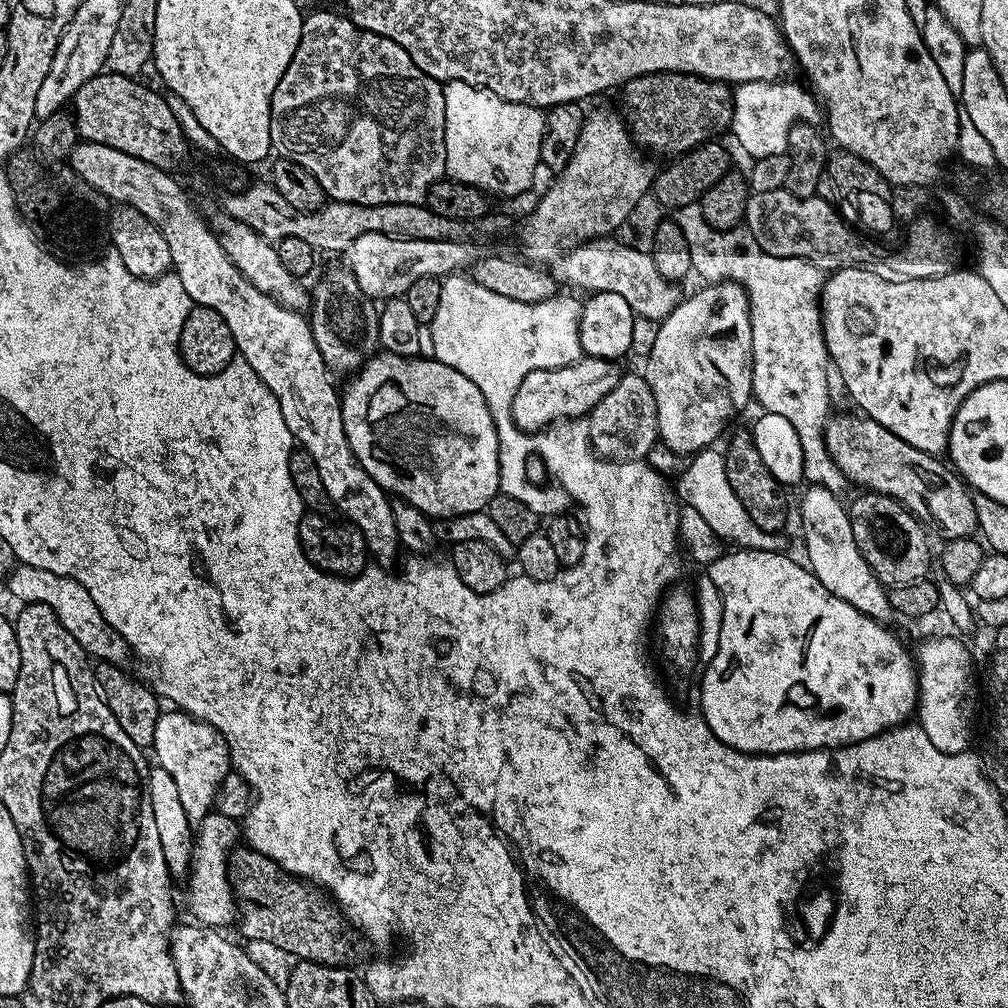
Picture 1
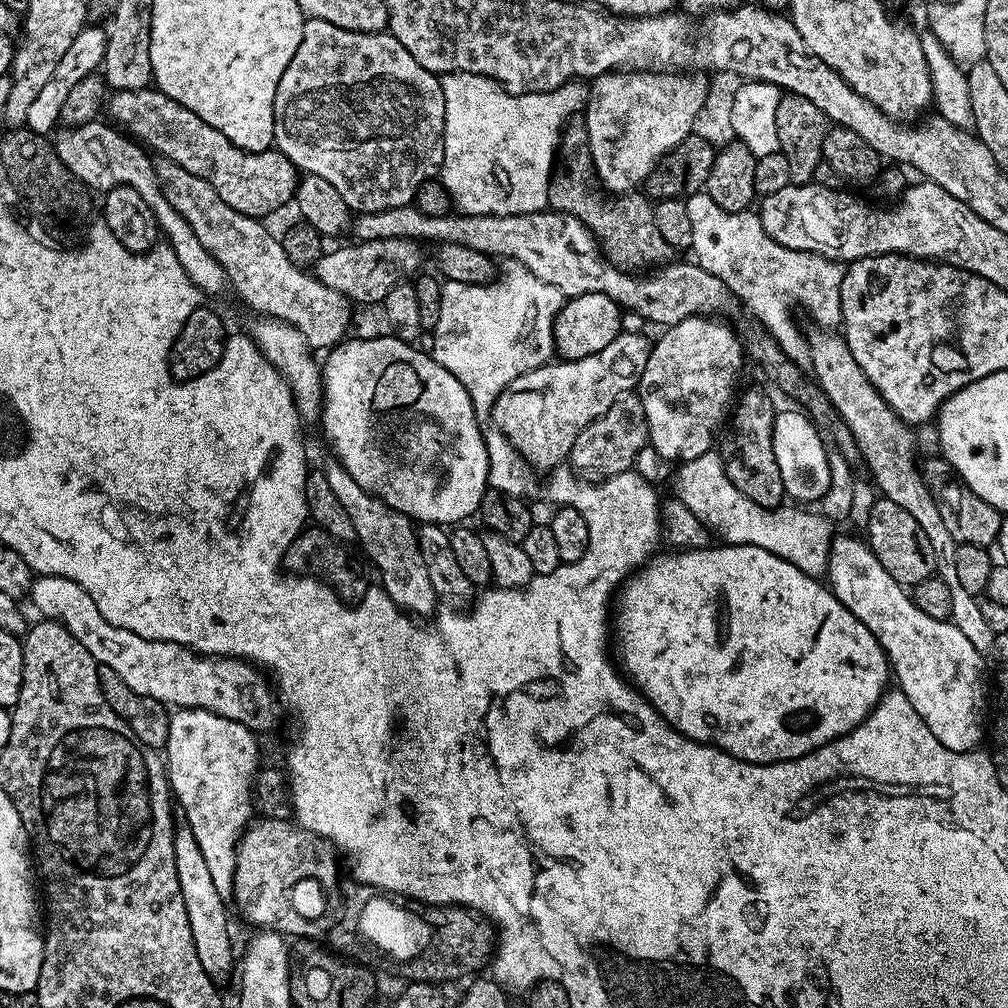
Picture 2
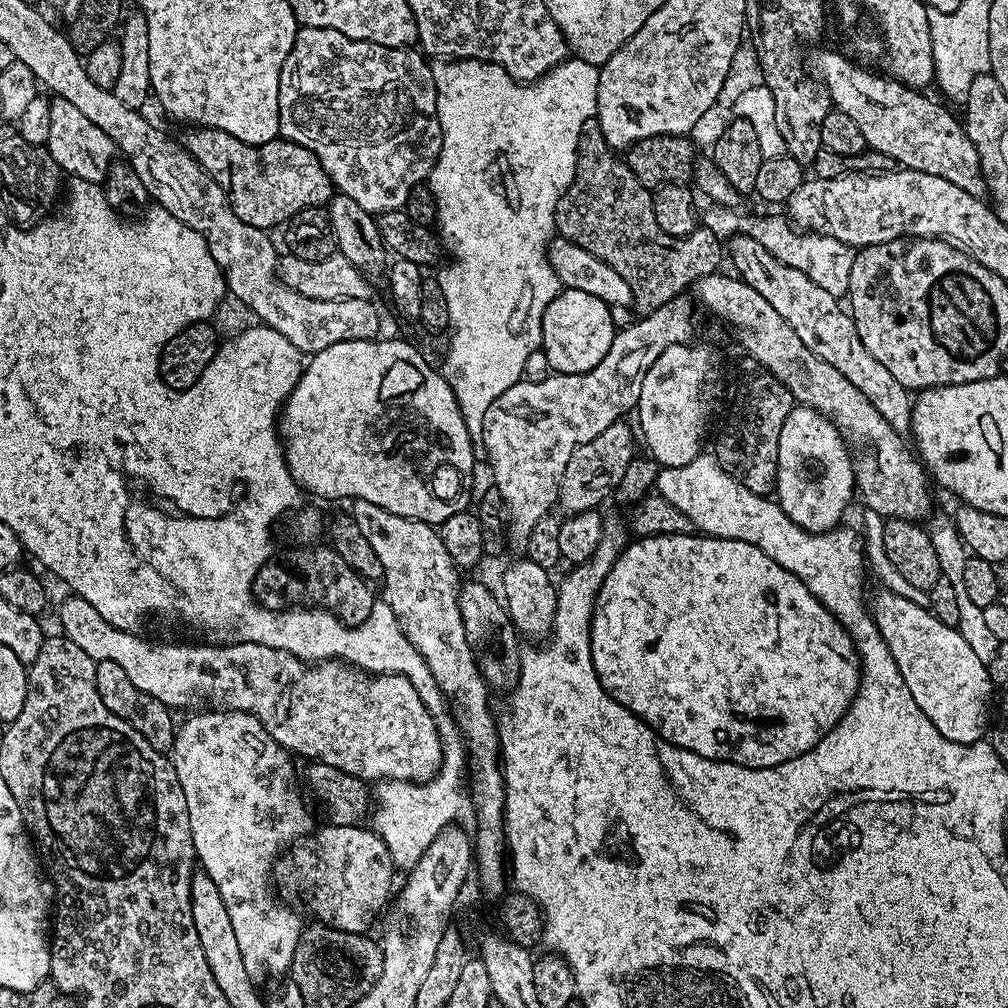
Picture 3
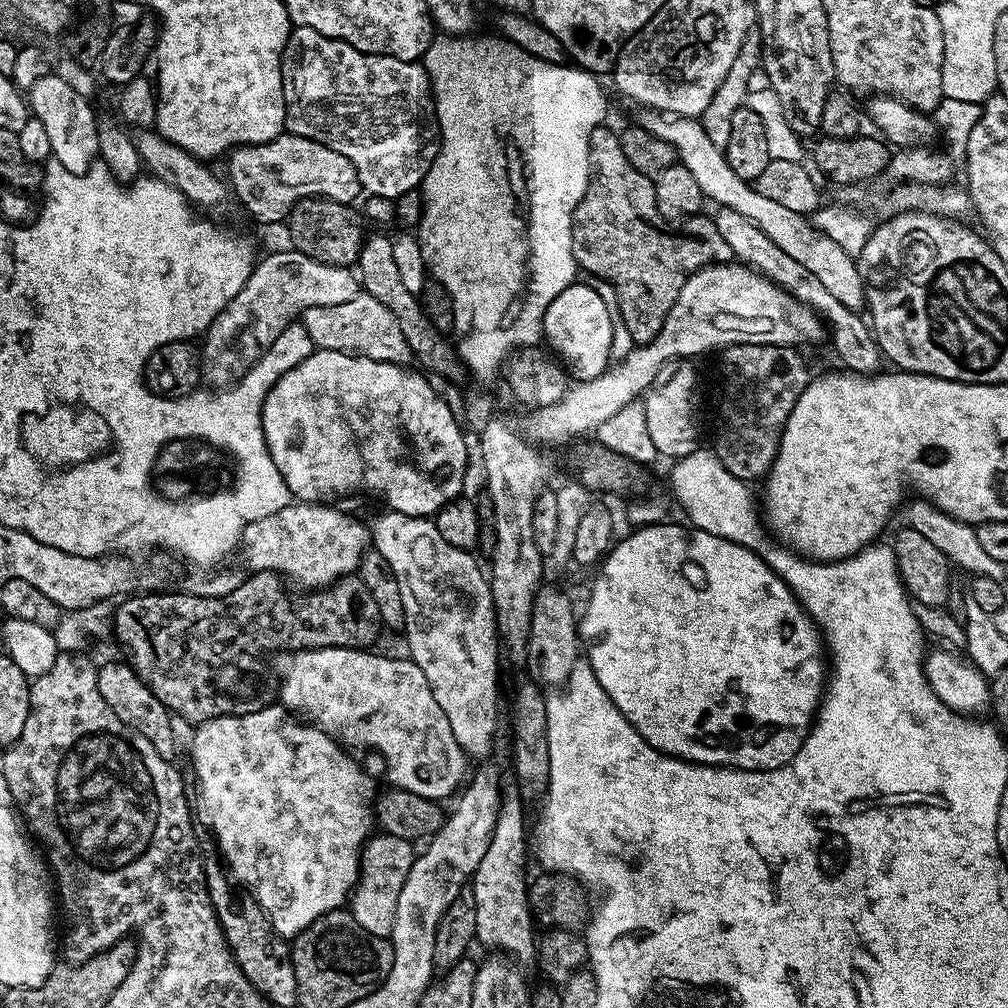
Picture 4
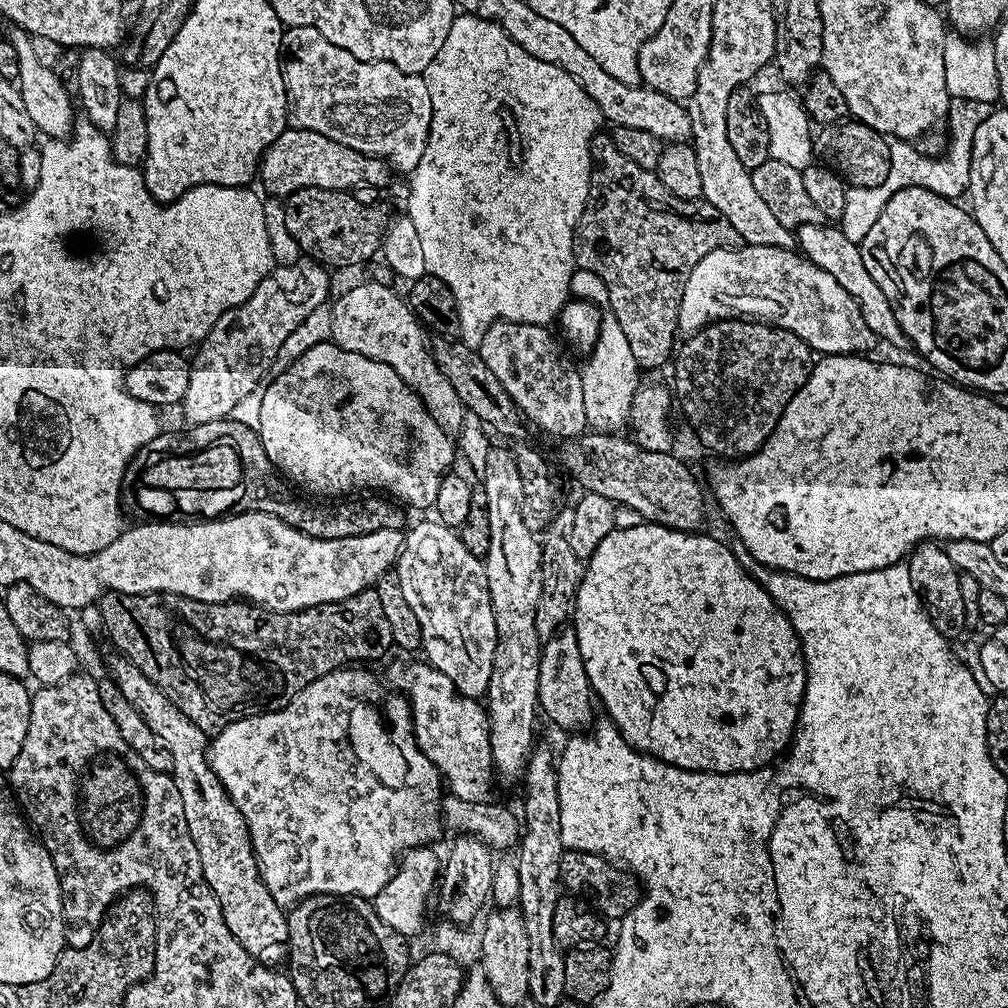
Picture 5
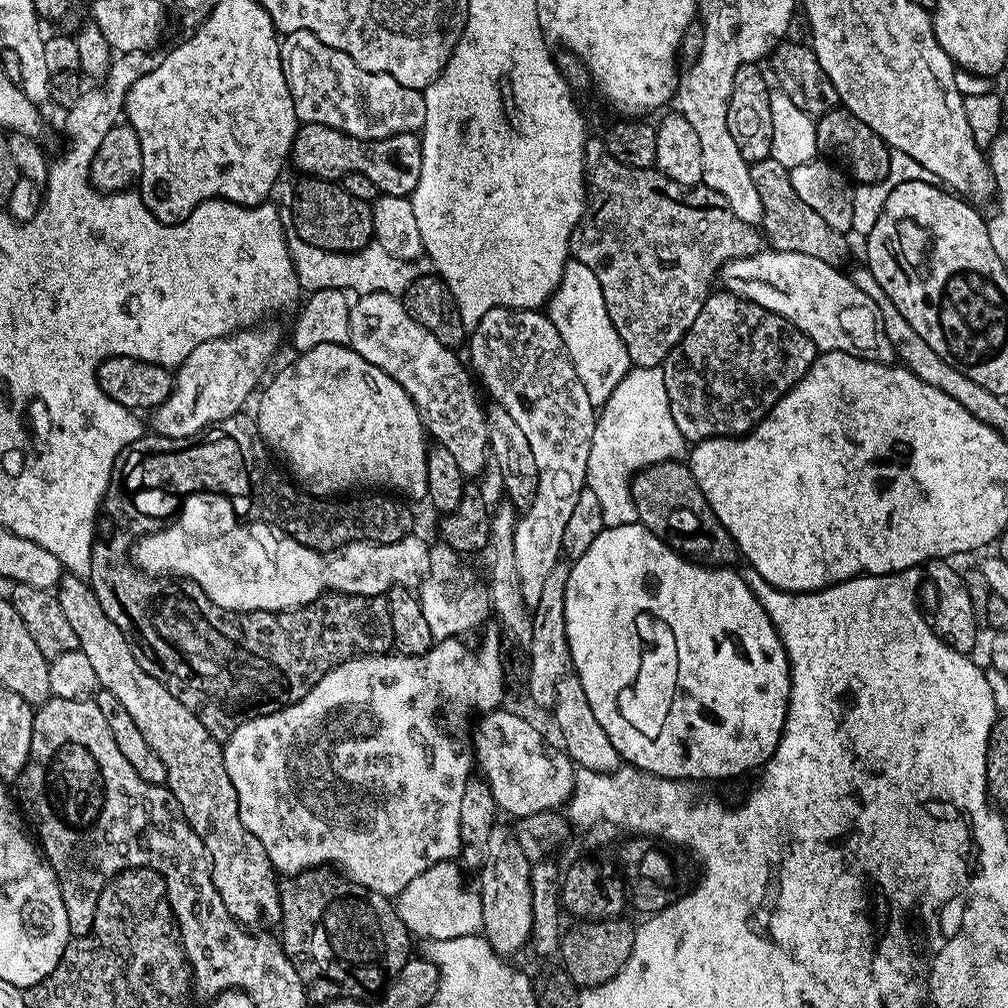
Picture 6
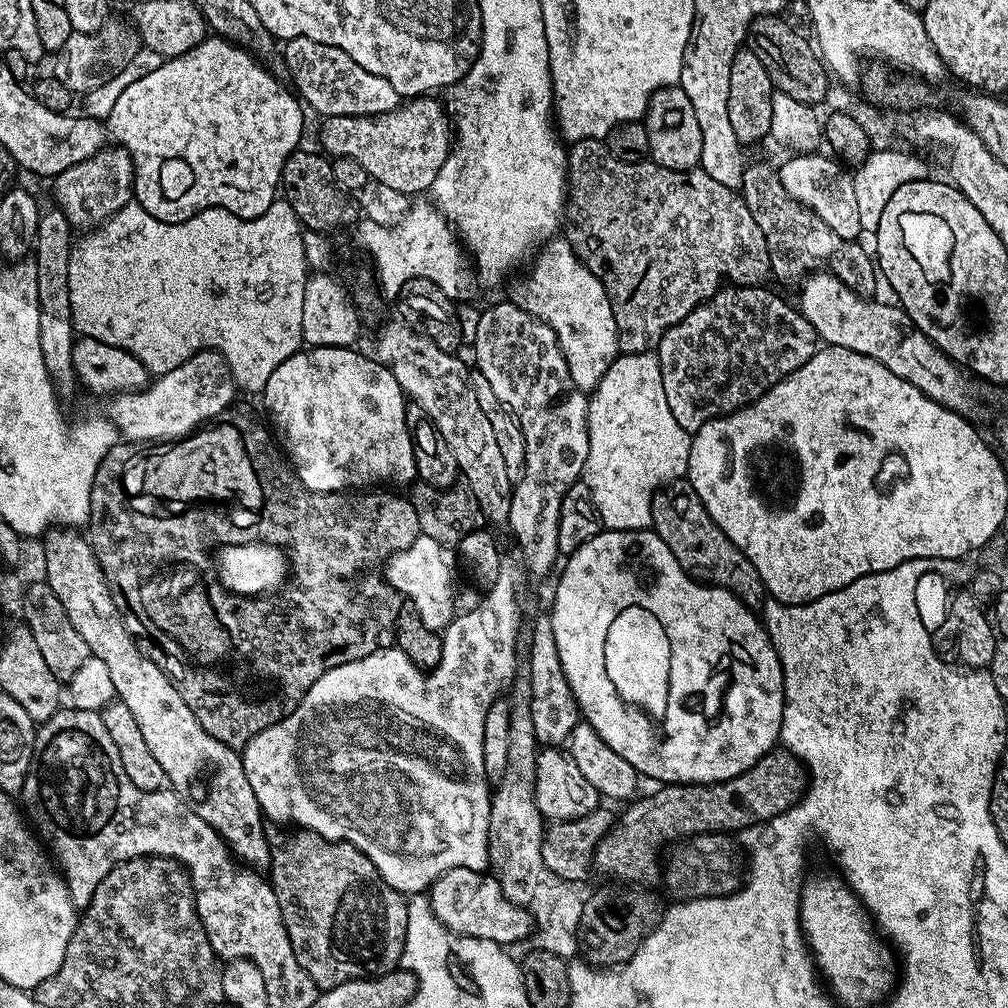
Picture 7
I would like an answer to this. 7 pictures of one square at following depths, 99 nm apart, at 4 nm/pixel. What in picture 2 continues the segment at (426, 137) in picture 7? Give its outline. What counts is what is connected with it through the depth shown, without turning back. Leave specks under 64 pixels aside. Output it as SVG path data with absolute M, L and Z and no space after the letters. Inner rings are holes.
M152 86L137 92L113 91L107 97L107 106L113 125L119 126L157 157L172 160L182 170L190 170L190 174L198 174L210 182L226 206L247 216L265 218L283 204L293 203L298 170L279 150L247 152L234 146L222 130L214 130L210 122L202 122L198 114L186 110L186 106Z

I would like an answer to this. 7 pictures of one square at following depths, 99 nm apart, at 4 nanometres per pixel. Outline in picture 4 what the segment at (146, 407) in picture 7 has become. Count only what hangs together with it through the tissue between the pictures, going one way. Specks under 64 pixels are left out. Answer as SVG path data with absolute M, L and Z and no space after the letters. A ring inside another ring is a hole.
M295 250L288 252L272 252L264 261L257 263L248 275L247 280L234 294L234 298L214 318L214 322L203 333L202 341L202 376L212 386L227 386L235 384L240 377L245 376L252 365L282 334L282 330L293 323L308 308L333 308L342 302L350 302L350 298L361 295L361 281L351 267L339 268L333 264L323 264L306 254Z

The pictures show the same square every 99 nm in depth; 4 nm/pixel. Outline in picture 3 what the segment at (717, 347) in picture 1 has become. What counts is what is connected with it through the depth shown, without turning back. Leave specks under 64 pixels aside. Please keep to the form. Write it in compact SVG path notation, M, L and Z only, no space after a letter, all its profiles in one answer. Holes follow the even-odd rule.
M675 344L662 350L662 354L658 354L658 362L654 362L654 366L650 366L650 370L646 370L642 377L642 394L635 406L635 411L640 412L638 432L643 447L644 444L648 447L645 448L647 455L663 467L686 466L702 452L705 447L704 435L720 408L719 396L724 392L724 384L720 381L720 356L704 344L695 344Z

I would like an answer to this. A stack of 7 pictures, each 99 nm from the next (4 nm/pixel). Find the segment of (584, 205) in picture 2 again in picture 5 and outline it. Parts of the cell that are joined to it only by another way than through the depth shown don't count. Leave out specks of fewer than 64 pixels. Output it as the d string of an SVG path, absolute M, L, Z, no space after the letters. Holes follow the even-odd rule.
M601 130L592 136L591 158L593 170L591 185L588 187L588 199L591 202L585 205L584 213L574 229L573 261L579 269L590 270L598 274L602 282L606 282L608 308L620 327L619 335L629 344L641 369L656 368L667 360L669 363L673 355L678 337L678 310L684 284L688 281L684 272L664 272L664 268L660 268L660 208L664 208L664 212L668 212L668 208L680 208L680 212L689 212L691 206L687 200L672 204L675 195L666 190L656 173L643 170L619 154L607 131Z

